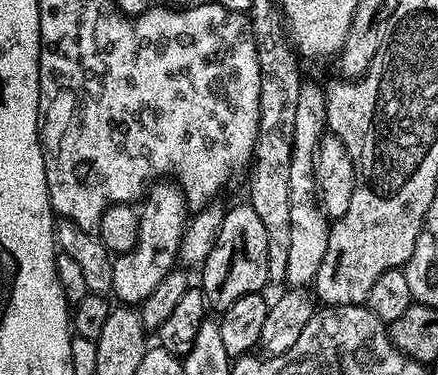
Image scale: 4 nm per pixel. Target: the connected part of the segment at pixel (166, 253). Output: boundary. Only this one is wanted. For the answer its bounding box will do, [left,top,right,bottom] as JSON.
[112,179,190,307]

